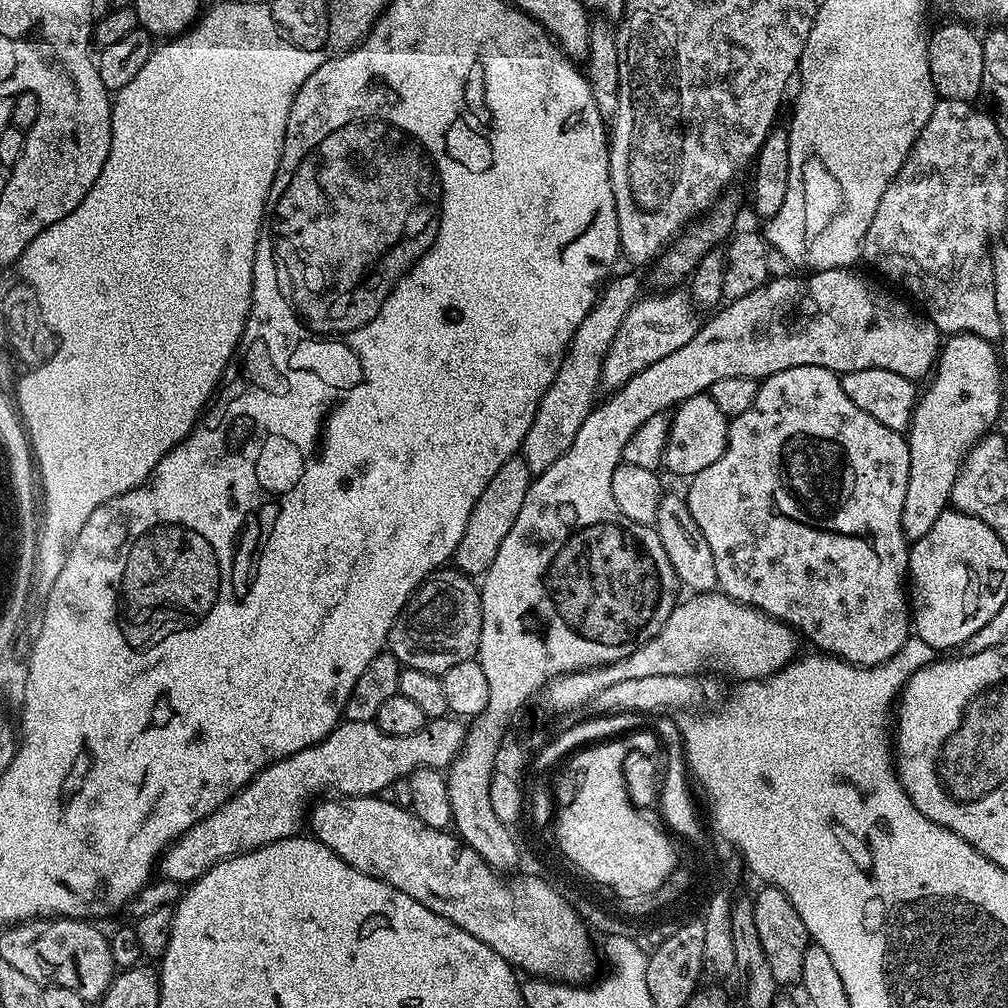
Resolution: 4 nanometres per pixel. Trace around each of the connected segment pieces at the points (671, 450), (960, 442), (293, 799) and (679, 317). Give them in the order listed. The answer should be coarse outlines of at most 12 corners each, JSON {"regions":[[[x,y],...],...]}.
{"regions":[[[707,394],[677,404],[665,469],[697,476],[726,450],[730,420]],[[943,341],[906,432],[905,540],[949,507],[1000,416],[998,348]],[[459,719],[394,738],[344,720],[263,768],[160,857],[187,886],[297,835],[325,794],[375,796],[447,769]],[[680,290],[637,299],[609,346],[600,383],[686,346],[702,316]]]}

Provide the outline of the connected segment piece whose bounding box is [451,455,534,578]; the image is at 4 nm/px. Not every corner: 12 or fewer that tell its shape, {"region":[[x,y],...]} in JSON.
{"region":[[511,456],[478,494],[451,563],[490,570],[534,474]]}

